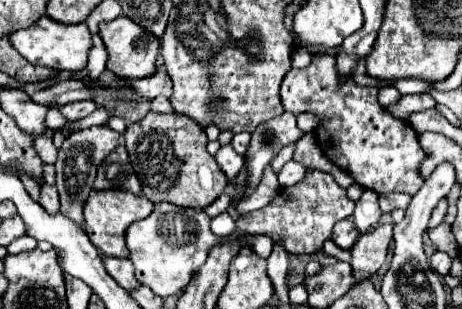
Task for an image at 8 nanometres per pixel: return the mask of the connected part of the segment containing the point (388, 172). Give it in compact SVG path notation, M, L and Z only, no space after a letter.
M313 55L307 67L291 67L281 83L283 109L295 115L313 113L319 117L319 127L313 133L325 157L365 189L379 195L395 191L415 195L423 185L419 167L425 159L417 131L407 121L391 117L391 113L379 105L377 87L357 85L353 77L341 85L337 73L333 55Z

